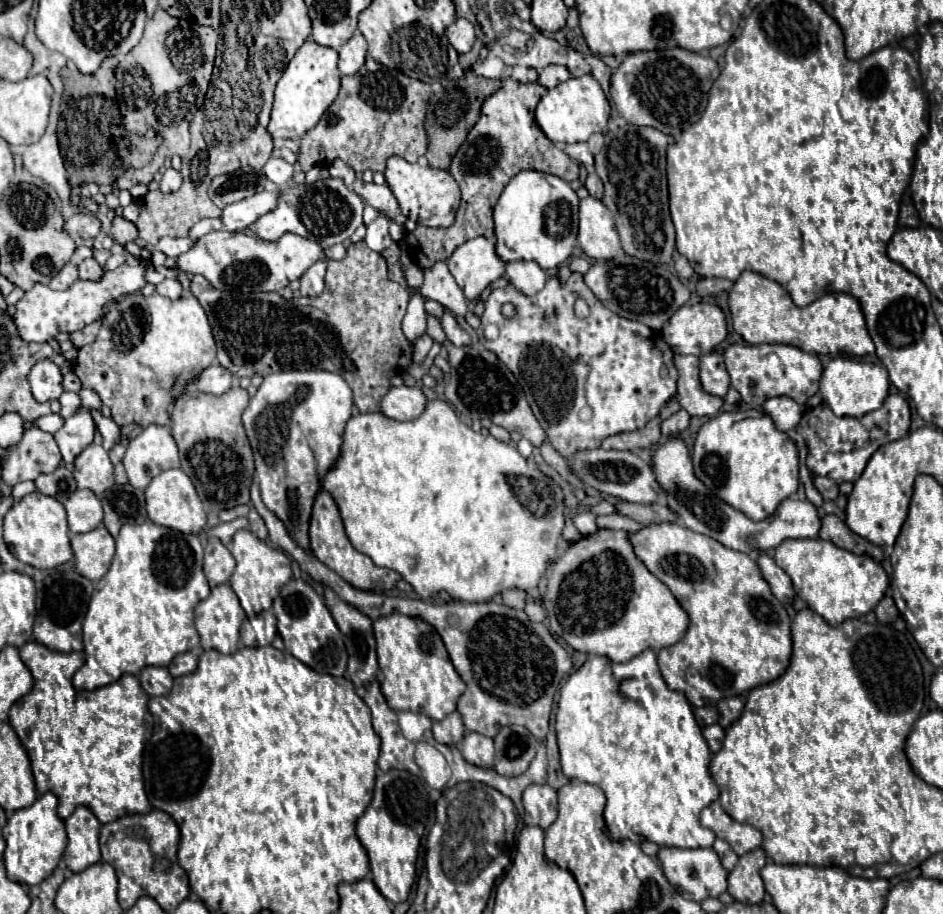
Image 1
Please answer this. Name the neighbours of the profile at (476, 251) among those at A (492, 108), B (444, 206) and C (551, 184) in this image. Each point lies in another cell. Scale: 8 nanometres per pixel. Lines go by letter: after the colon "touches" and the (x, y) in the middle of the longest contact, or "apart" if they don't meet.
A: touches (466, 241)
B: apart
C: touches (496, 252)

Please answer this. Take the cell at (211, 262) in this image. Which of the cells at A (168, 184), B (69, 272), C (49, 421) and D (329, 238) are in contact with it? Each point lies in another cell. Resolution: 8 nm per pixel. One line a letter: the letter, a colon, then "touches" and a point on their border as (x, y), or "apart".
A: apart
B: apart
C: apart
D: touches (285, 233)

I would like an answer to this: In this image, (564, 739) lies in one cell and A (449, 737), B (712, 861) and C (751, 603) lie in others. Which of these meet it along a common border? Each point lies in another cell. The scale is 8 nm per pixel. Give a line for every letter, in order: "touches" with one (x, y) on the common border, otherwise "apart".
A: apart
B: touches (686, 848)
C: touches (668, 686)

